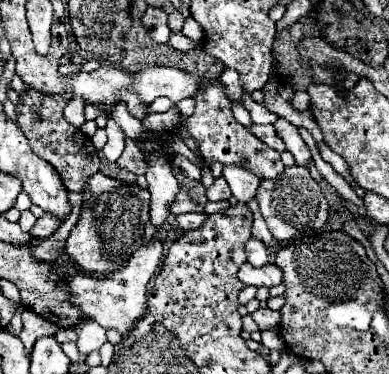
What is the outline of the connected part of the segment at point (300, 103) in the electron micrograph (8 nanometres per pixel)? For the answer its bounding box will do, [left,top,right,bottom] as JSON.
[291,90,309,112]

